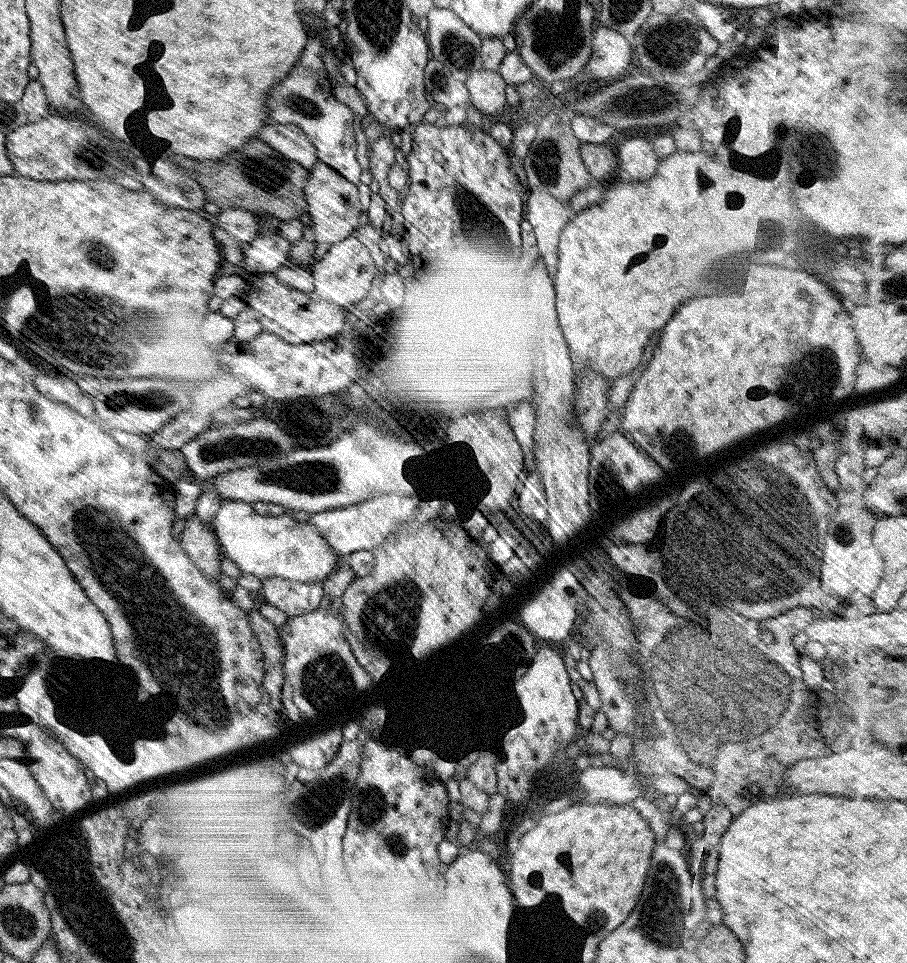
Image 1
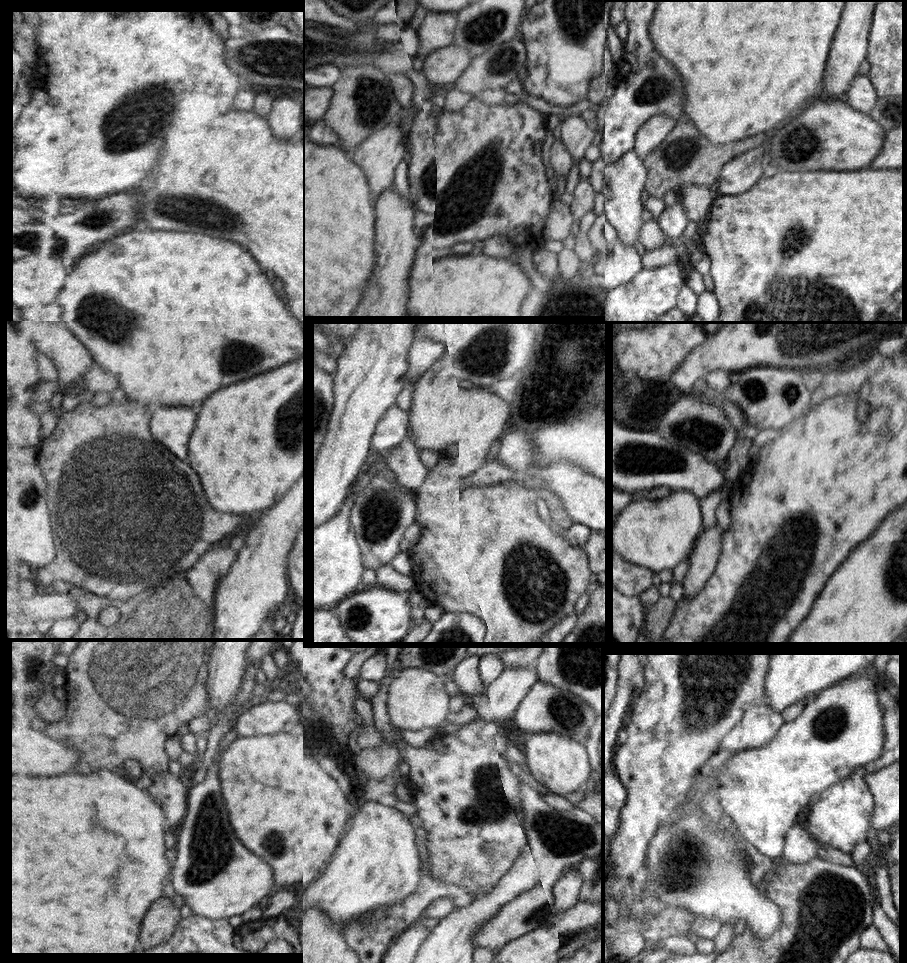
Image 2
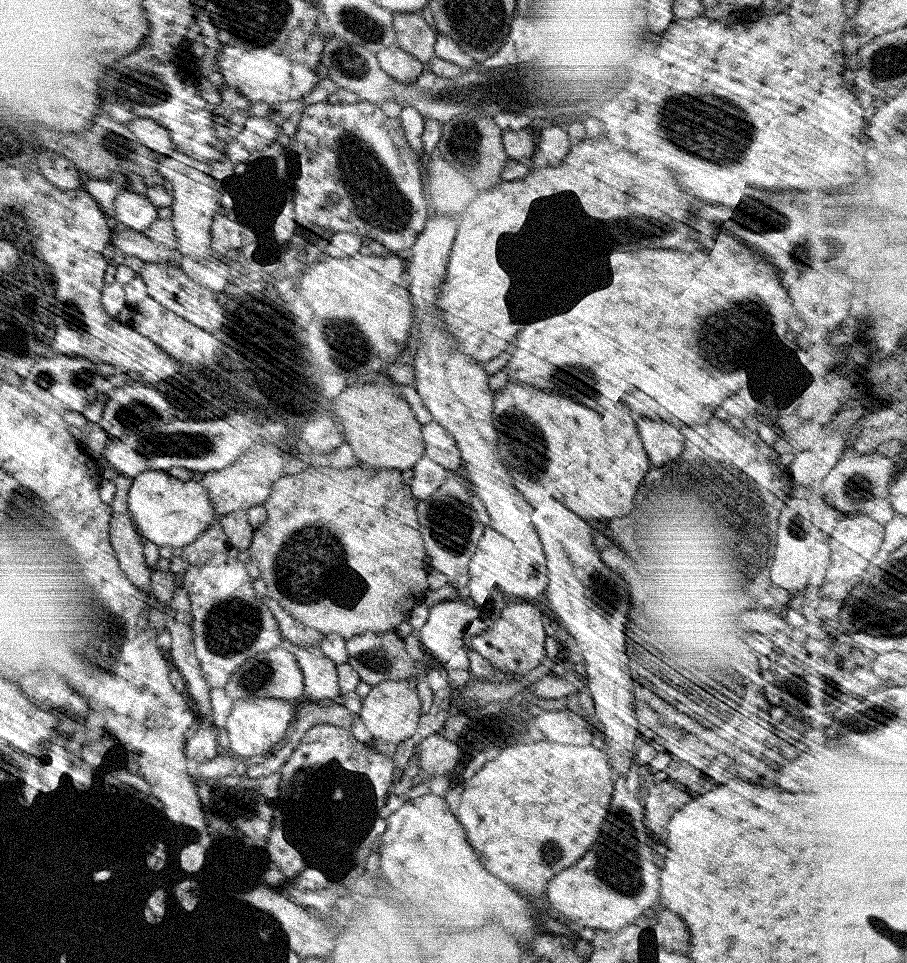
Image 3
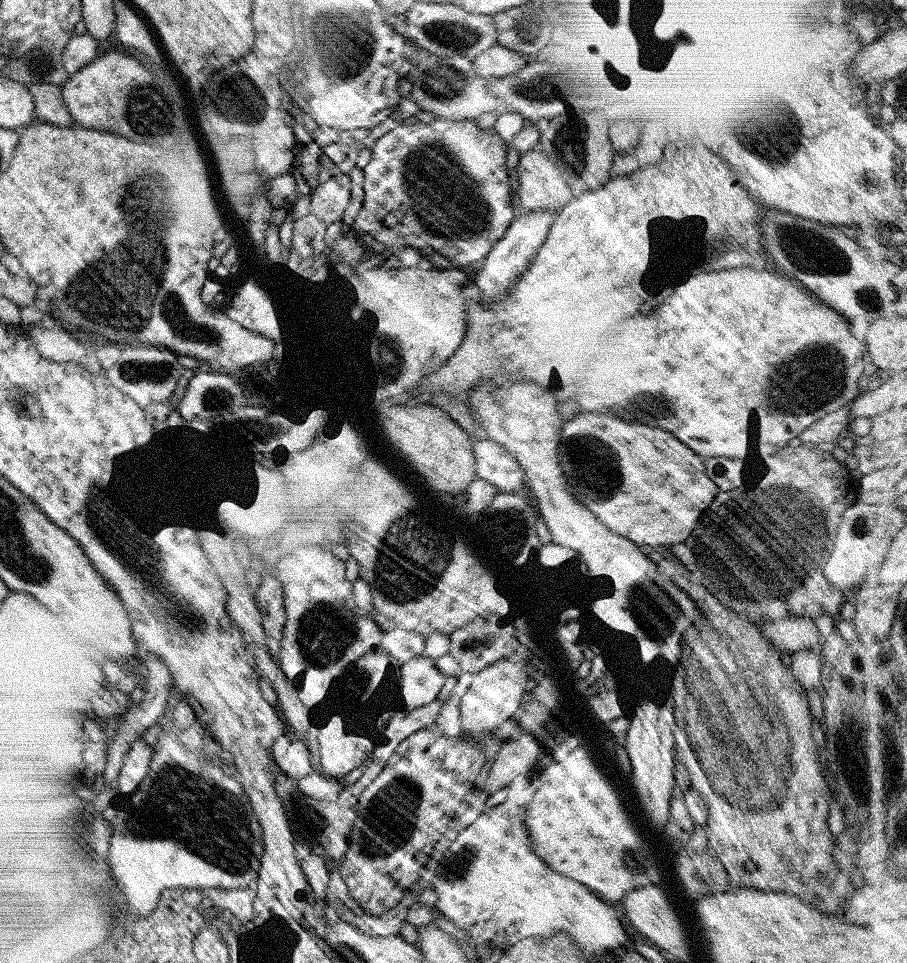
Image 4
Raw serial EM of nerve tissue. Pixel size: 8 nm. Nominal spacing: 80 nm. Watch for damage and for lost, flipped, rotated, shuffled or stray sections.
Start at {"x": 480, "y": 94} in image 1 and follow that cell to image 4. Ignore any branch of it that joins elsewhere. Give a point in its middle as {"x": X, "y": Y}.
{"x": 496, "y": 62}

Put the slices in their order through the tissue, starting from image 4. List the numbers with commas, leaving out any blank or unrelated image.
4, 3, 2, 1

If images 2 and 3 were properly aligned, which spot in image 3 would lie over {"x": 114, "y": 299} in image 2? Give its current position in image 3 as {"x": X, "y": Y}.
{"x": 738, "y": 306}

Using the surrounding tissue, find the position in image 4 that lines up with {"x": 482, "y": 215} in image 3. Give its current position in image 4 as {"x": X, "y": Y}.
{"x": 581, "y": 219}

